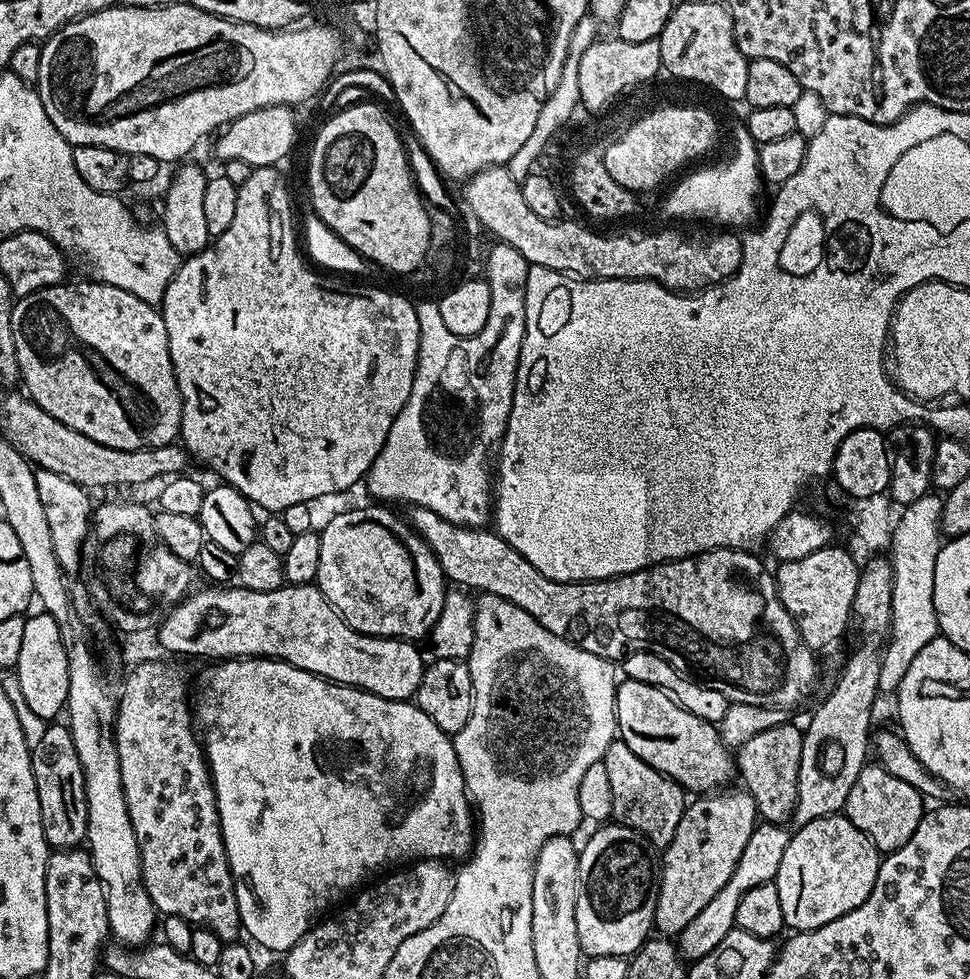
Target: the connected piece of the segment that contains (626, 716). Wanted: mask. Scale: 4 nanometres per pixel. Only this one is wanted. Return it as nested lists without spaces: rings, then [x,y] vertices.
[[[627,678],[621,679],[621,681],[621,684],[619,681],[614,688],[614,728],[618,733],[619,739],[624,740],[626,746],[630,746],[630,750],[634,750],[634,754],[638,754],[638,758],[642,758],[642,762],[646,762],[654,770],[658,770],[662,773],[662,775],[669,776],[671,780],[675,780],[681,788],[687,790],[689,793],[696,792],[692,794],[708,794],[713,790],[723,789],[725,785],[727,785],[724,783],[726,783],[731,776],[734,776],[734,756],[728,745],[725,744],[724,740],[721,738],[717,725],[711,720],[703,720],[700,716],[690,714],[690,710],[686,710],[677,700],[672,699],[668,693],[663,692],[660,688],[655,688],[652,684],[634,682]]]

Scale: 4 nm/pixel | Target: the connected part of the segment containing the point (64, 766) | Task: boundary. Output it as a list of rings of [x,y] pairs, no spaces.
[[[49,723],[38,746],[30,751],[38,806],[42,810],[42,830],[49,849],[81,847],[88,835],[88,799],[84,789],[82,762],[78,758],[78,750],[74,750],[72,731],[63,723]]]

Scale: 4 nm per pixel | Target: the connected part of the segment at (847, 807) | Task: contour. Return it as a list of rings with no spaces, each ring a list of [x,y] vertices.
[[[879,762],[865,763],[864,768],[854,778],[854,786],[850,786],[850,794],[846,794],[846,802],[842,809],[843,815],[848,817],[870,842],[874,842],[876,849],[887,854],[906,846],[918,830],[918,822],[922,822],[926,811],[924,797],[914,790],[914,786],[902,782],[902,778],[894,778],[890,770],[886,770]]]

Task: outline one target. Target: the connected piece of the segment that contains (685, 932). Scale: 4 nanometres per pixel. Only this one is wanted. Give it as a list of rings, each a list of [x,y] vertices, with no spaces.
[[[757,823],[742,849],[742,858],[738,858],[738,866],[734,866],[734,874],[730,874],[730,882],[726,882],[726,886],[722,886],[722,890],[718,890],[718,894],[714,894],[714,898],[710,898],[710,902],[698,910],[697,916],[691,922],[686,922],[680,932],[678,947],[685,961],[695,962],[706,958],[706,954],[710,954],[710,950],[714,950],[714,946],[718,946],[726,934],[730,934],[730,930],[736,927],[738,902],[742,902],[742,894],[746,894],[746,890],[754,890],[754,886],[775,881],[778,865],[782,863],[782,854],[786,854],[788,845],[790,832],[786,829],[784,824]]]

